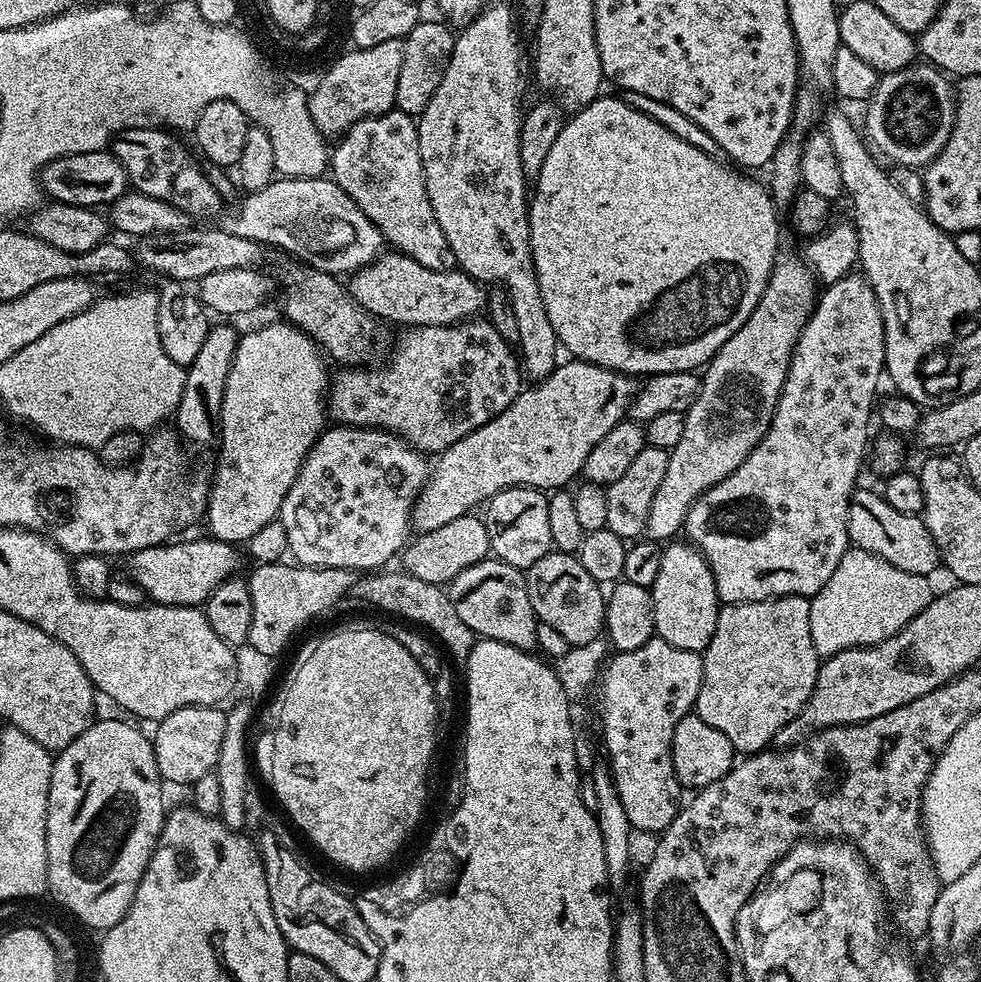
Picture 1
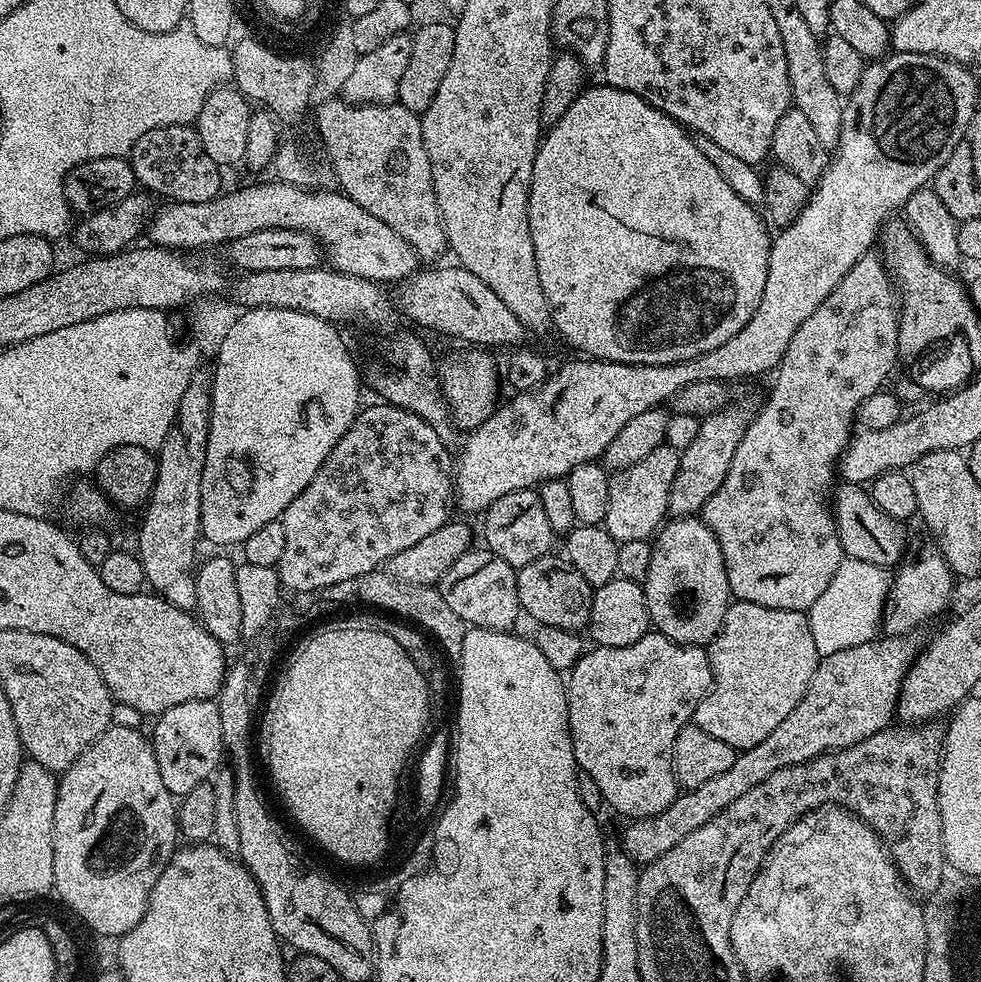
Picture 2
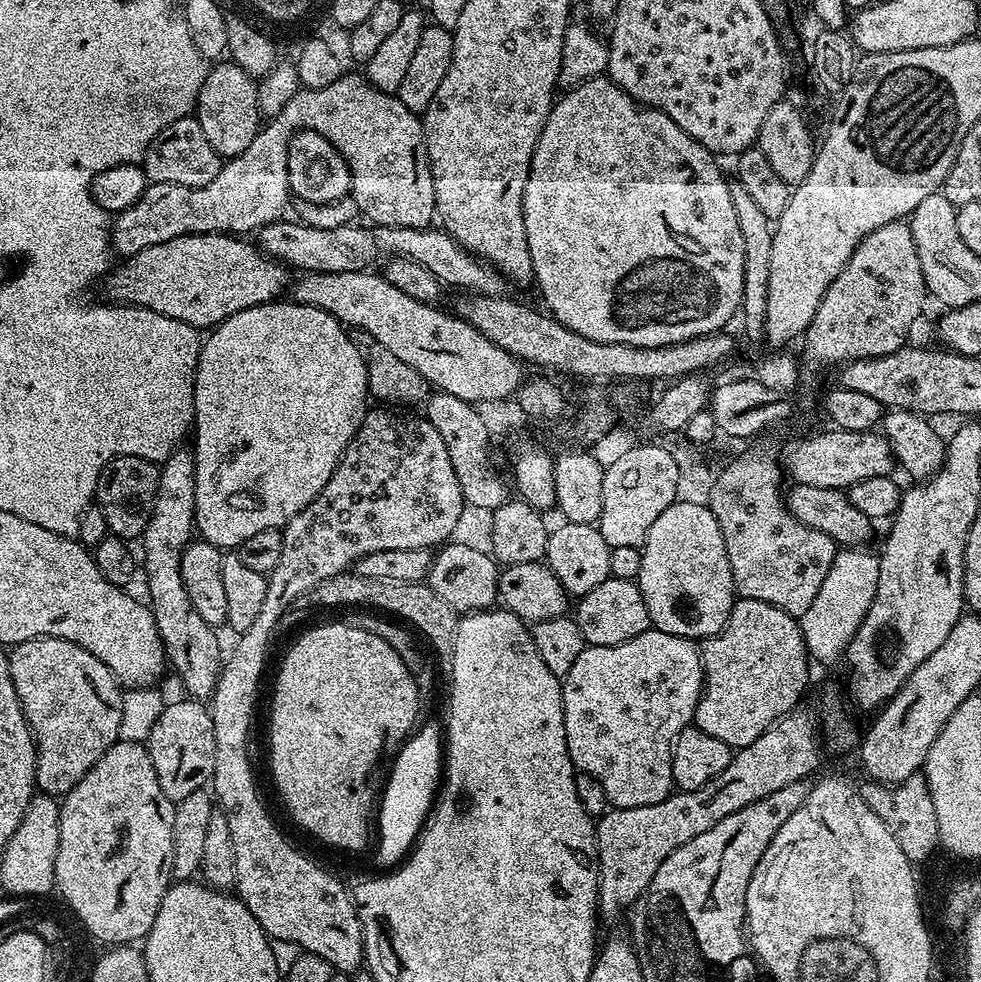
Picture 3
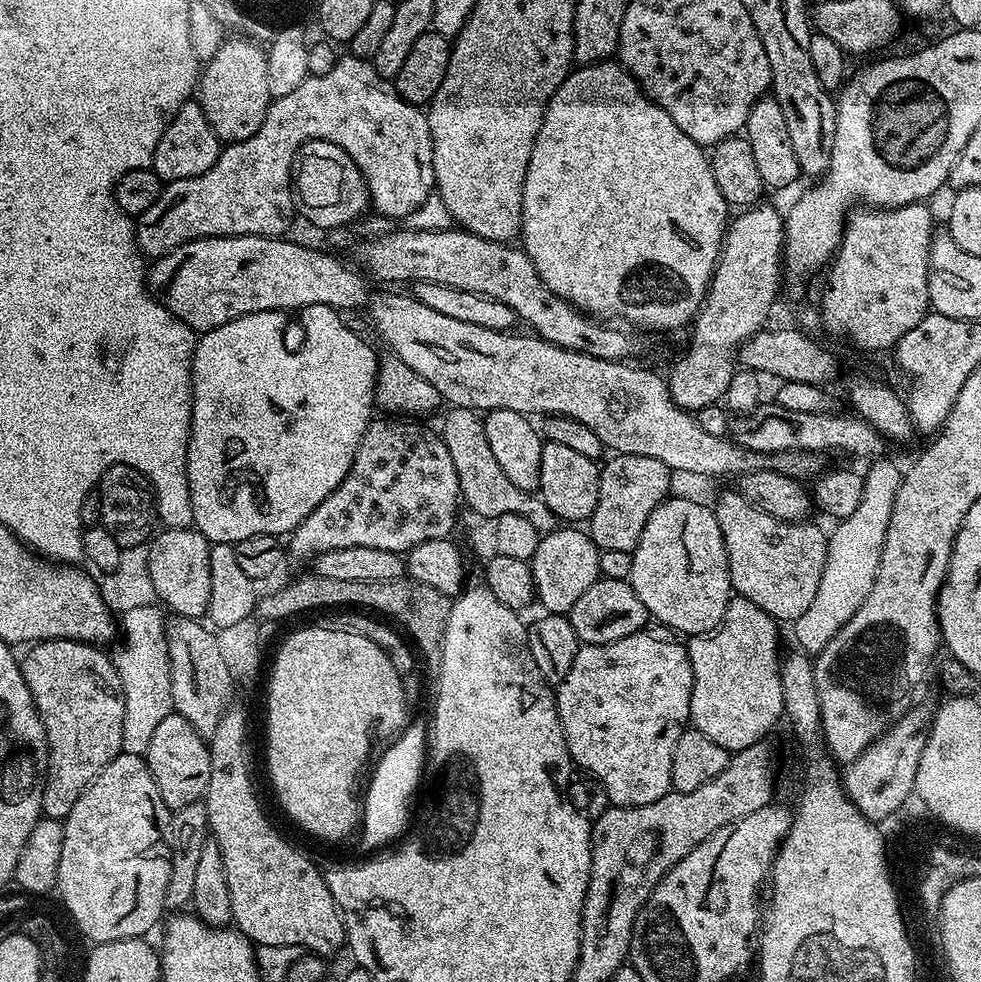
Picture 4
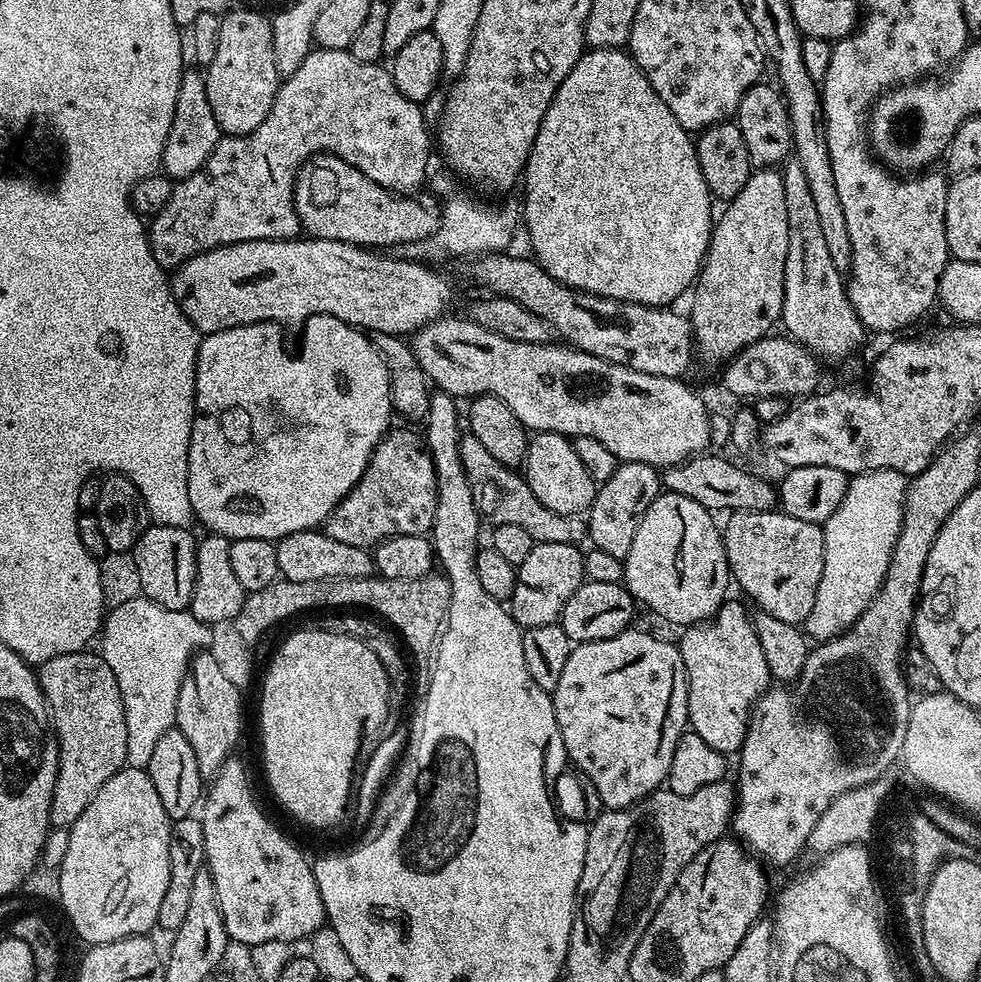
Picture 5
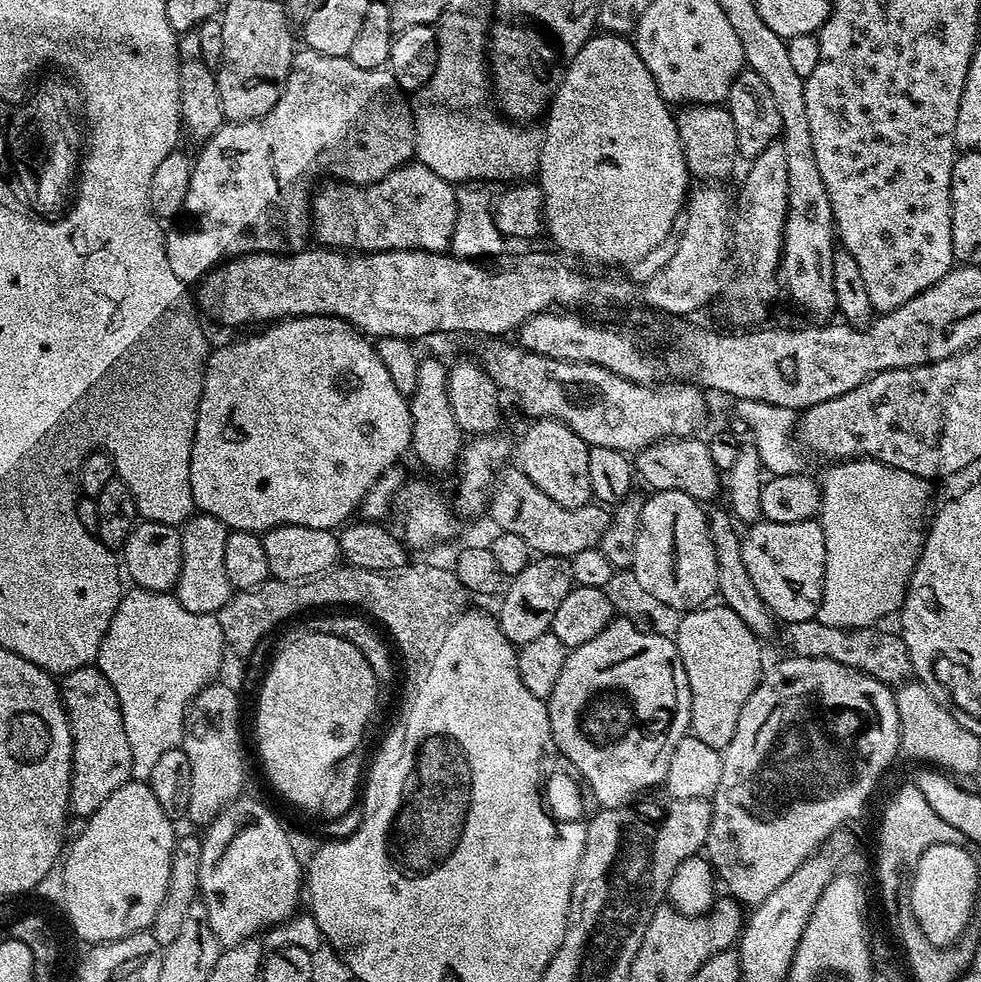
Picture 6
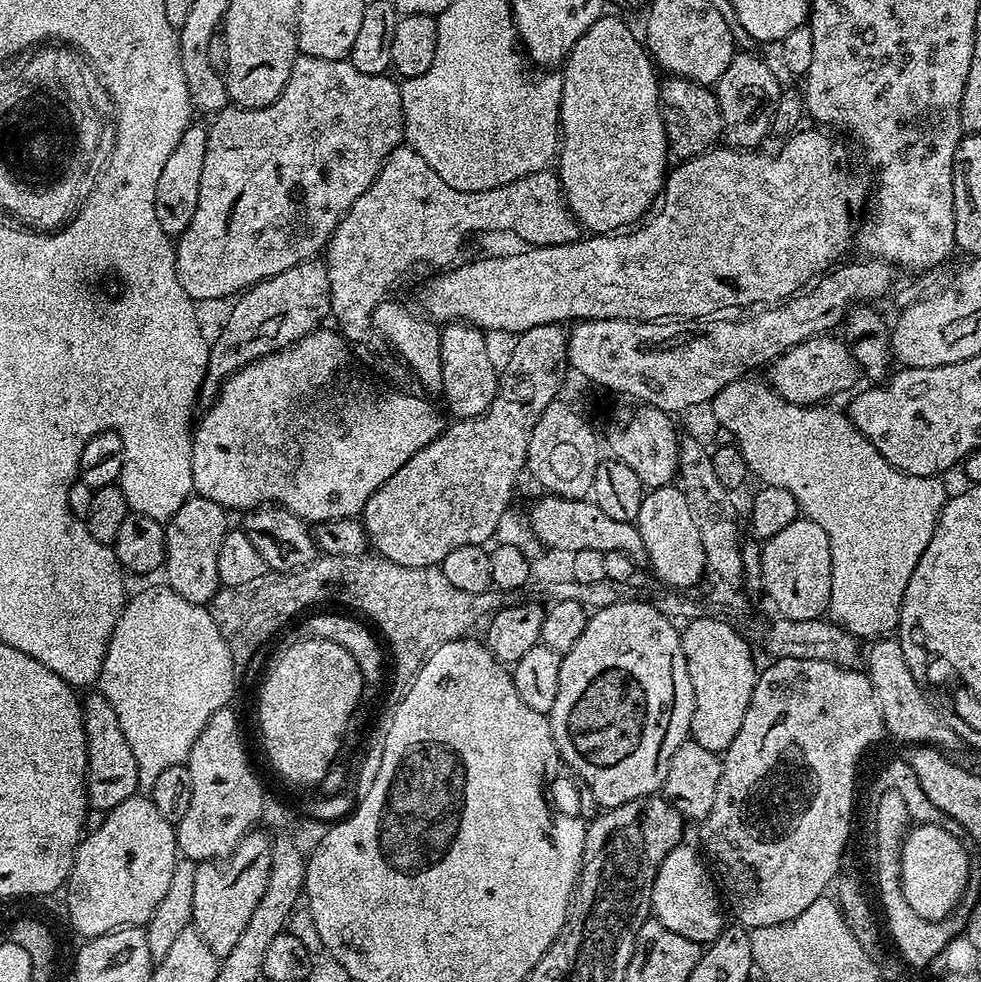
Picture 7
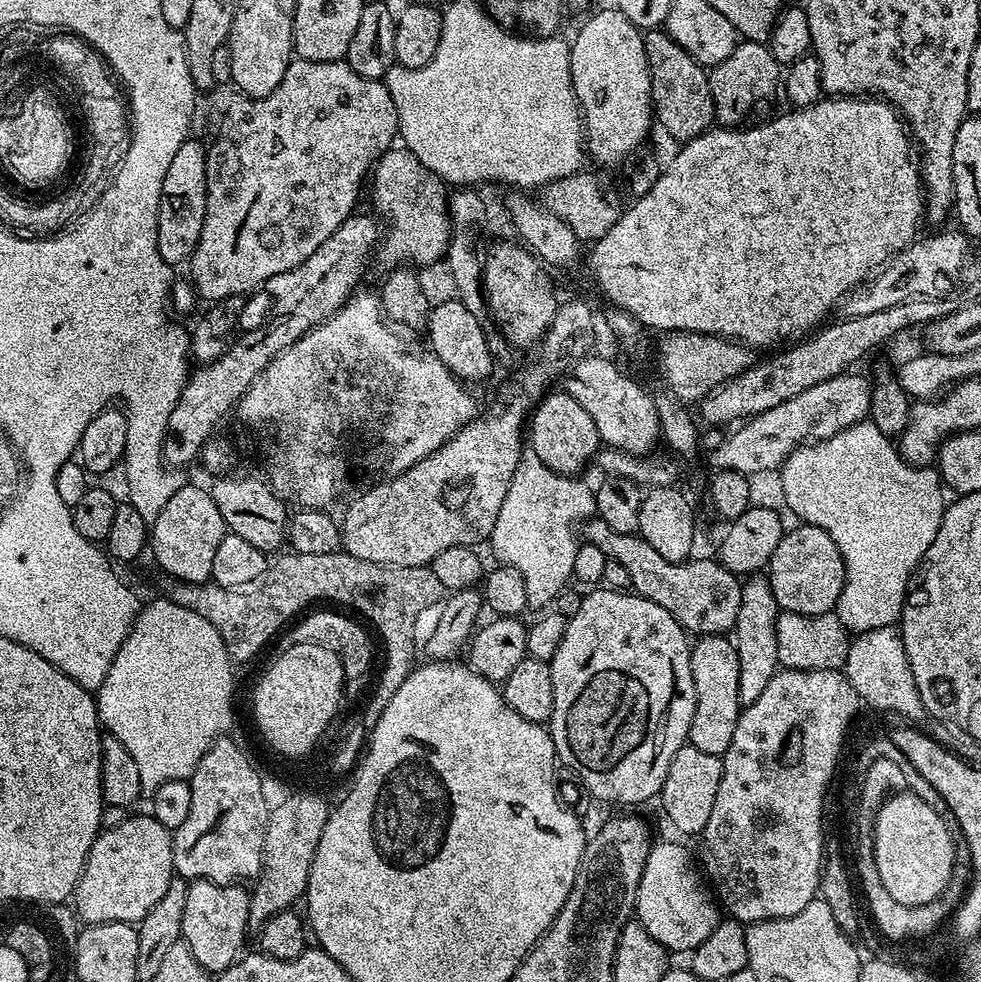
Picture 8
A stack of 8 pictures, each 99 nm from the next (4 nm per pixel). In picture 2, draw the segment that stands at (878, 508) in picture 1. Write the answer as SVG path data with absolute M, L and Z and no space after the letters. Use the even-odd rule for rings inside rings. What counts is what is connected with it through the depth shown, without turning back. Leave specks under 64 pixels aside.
M837 483L830 496L830 507L832 517L836 519L838 538L842 542L842 550L847 559L870 562L885 570L901 563L905 555L904 547L908 544L908 532L904 529L907 527L901 521L890 518L890 514L882 514L867 487Z

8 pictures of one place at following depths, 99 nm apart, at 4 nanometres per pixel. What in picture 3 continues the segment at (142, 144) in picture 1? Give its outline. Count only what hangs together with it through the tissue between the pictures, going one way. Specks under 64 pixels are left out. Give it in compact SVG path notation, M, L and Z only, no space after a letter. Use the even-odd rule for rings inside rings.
M189 114L178 118L178 122L170 122L166 130L162 130L150 142L146 150L142 167L144 175L153 184L177 184L201 188L206 182L214 182L220 173L222 158L206 142L206 134L202 134L202 126L198 126L195 115Z

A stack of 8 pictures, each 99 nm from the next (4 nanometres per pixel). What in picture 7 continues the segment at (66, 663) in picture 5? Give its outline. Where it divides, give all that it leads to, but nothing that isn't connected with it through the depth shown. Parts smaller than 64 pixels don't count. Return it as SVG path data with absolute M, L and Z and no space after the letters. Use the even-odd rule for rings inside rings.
M93 694L83 697L82 707L88 743L88 802L106 814L114 806L122 806L126 798L137 795L138 766L134 762L130 742L126 742L126 734L122 734L122 726L118 726L114 706L110 706L104 696Z

